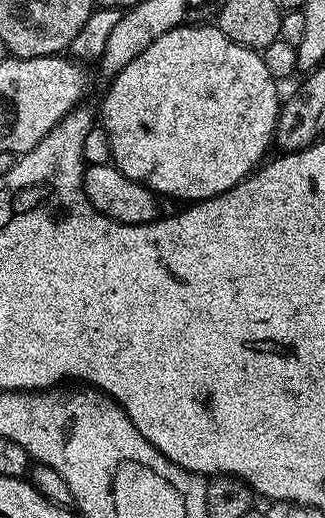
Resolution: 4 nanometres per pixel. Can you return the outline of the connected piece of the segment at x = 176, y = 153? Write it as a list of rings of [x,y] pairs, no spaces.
[[[182,25],[163,33],[163,37],[151,41],[151,45],[147,45],[147,49],[143,49],[143,53],[139,53],[139,57],[131,61],[131,65],[116,72],[112,79],[113,84],[106,89],[105,100],[101,103],[101,115],[99,111],[100,126],[105,128],[107,137],[111,141],[112,164],[127,177],[131,177],[131,181],[139,181],[145,187],[151,188],[158,196],[170,195],[173,199],[185,199],[181,201],[215,197],[231,189],[236,183],[248,179],[258,164],[266,158],[265,150],[269,146],[271,148],[274,146],[277,117],[281,114],[283,106],[282,100],[280,98],[277,100],[278,80],[273,79],[271,73],[267,73],[267,65],[261,60],[258,52],[231,41],[216,25]]]

